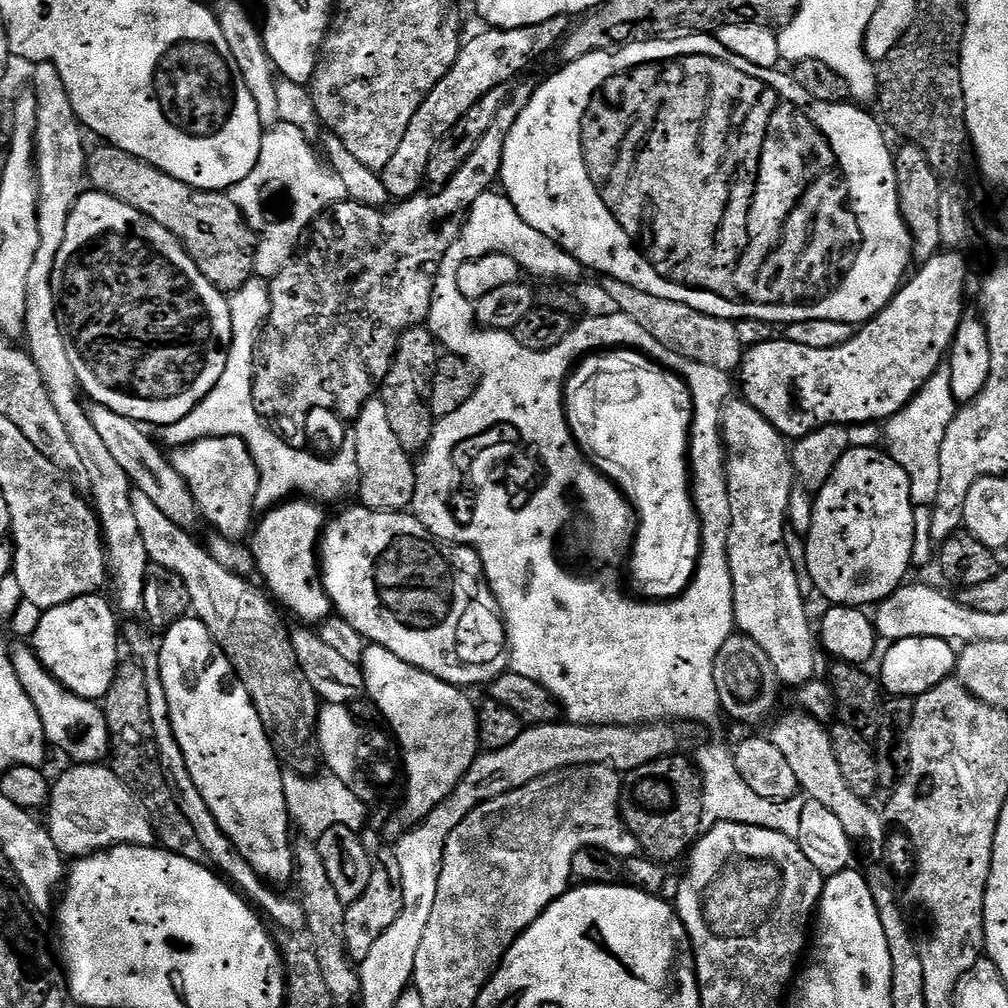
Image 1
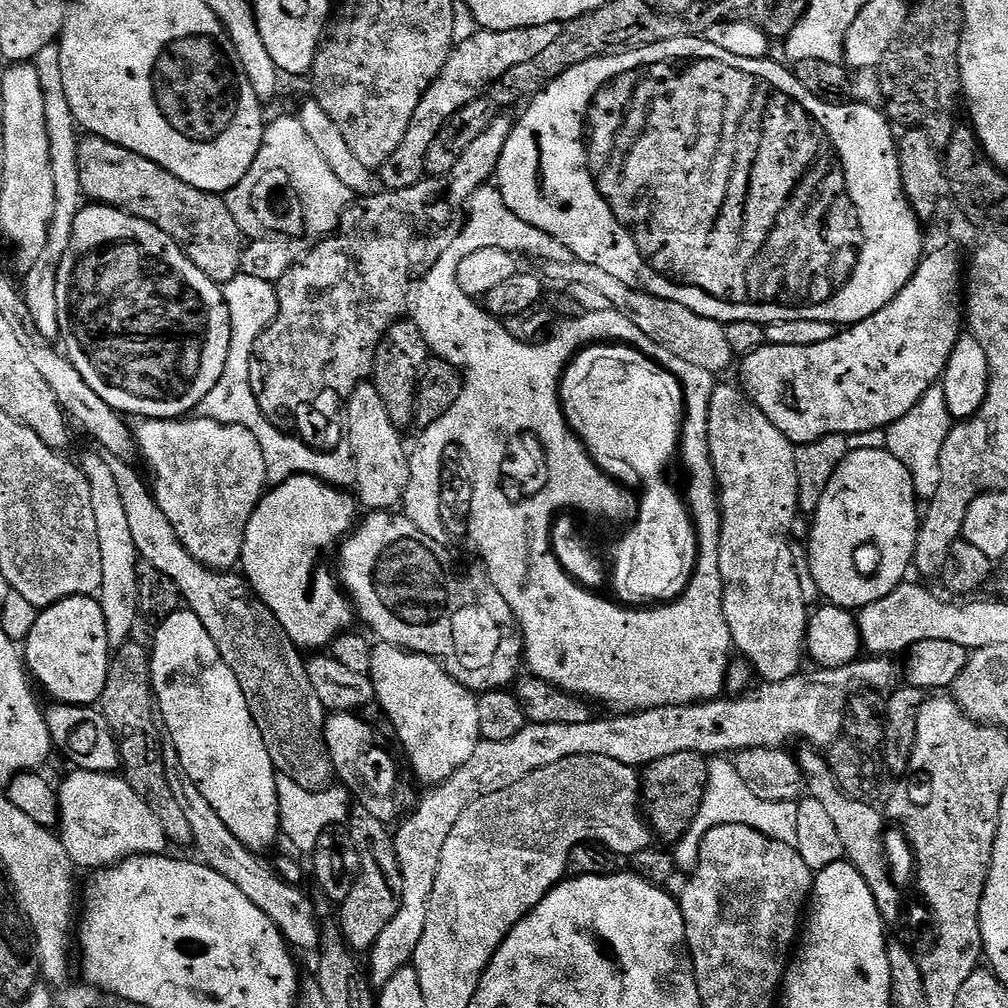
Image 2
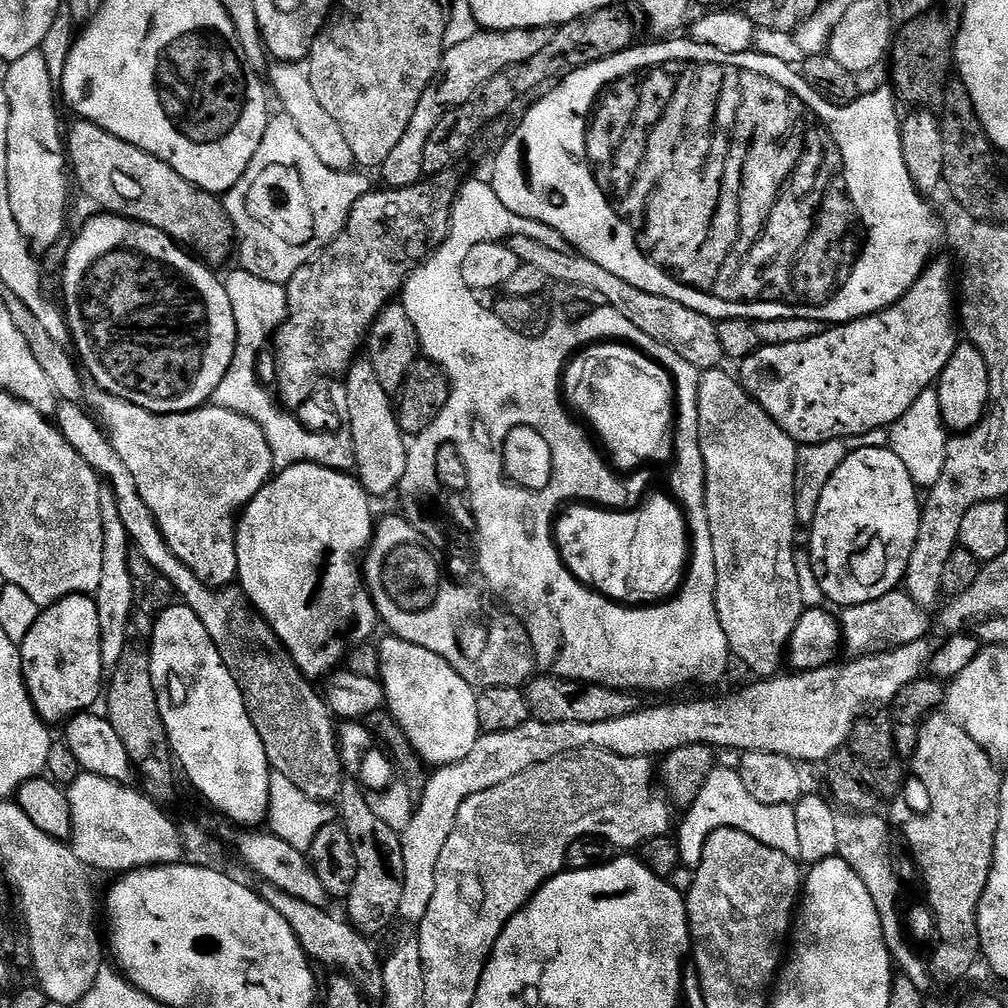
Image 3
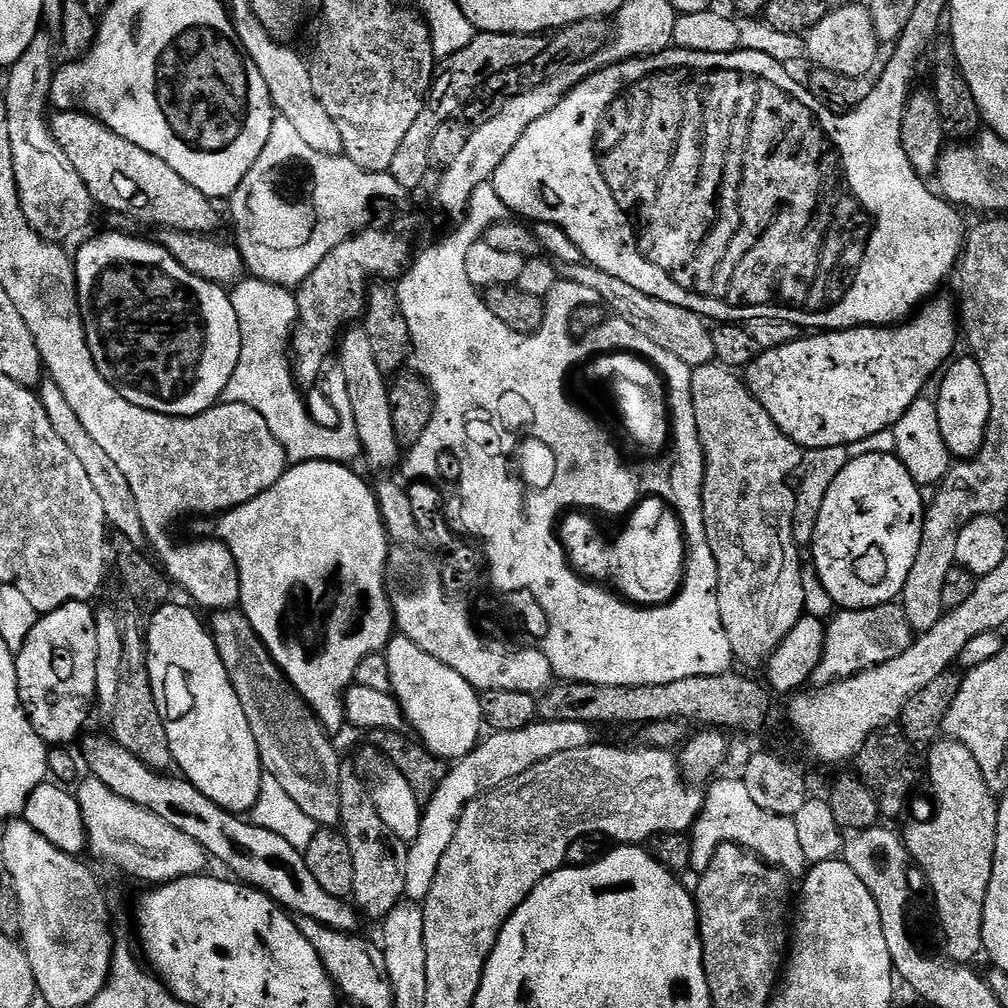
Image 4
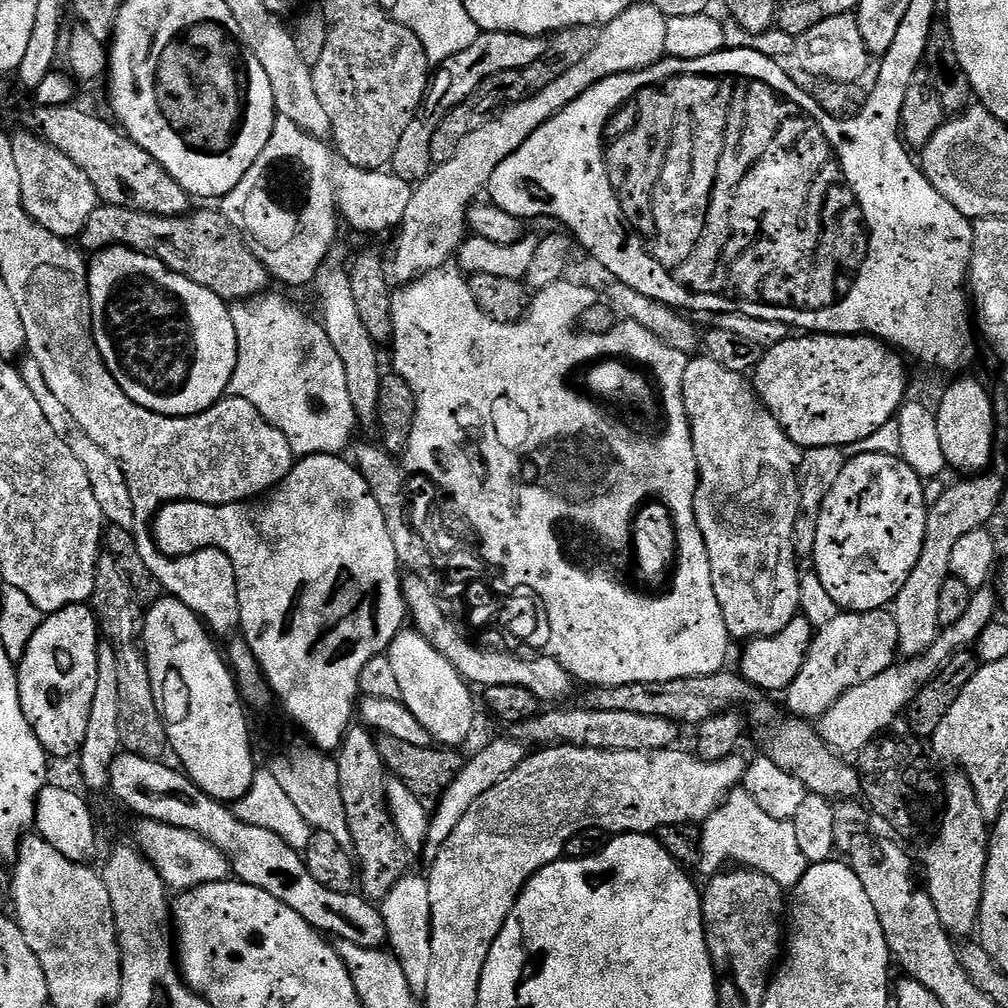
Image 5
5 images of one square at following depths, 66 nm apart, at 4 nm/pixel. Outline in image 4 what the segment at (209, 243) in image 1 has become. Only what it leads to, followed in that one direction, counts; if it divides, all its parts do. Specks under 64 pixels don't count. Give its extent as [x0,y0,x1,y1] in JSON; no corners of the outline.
[50,111,220,234]

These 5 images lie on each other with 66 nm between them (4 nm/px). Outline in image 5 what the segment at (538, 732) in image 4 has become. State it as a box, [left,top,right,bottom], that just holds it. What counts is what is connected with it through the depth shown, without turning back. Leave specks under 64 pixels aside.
[422,738,526,857]

